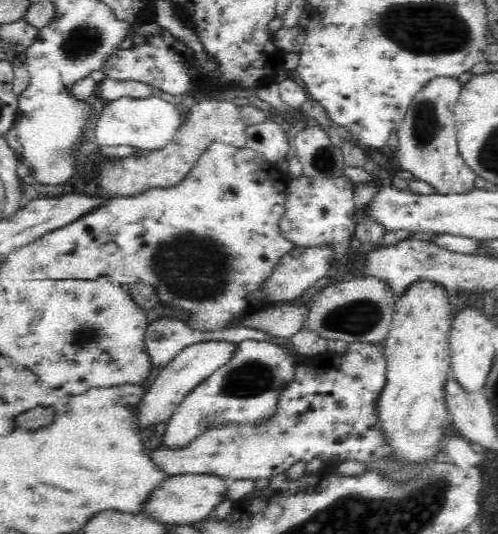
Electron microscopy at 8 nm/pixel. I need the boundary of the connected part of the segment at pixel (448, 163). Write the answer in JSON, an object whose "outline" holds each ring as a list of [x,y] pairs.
{"outline":[[[440,76],[420,90],[410,103],[405,120],[397,129],[398,146],[394,153],[397,168],[408,170],[417,179],[434,186],[436,193],[452,194],[471,192],[477,174],[458,154],[457,130],[454,112],[462,84],[458,78]]]}

